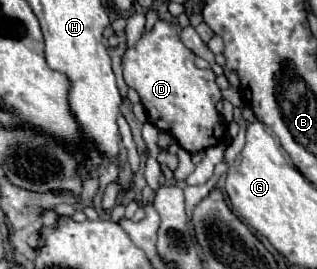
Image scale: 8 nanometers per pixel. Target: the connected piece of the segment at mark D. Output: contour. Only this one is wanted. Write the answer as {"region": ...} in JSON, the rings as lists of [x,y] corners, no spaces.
{"region":[[[159,20],[149,34],[143,34],[133,48],[123,56],[123,76],[127,86],[135,88],[149,114],[149,122],[171,134],[187,152],[201,152],[225,140],[225,124],[221,122],[215,104],[221,100],[221,90],[215,84],[213,70],[199,70],[193,64],[195,54],[179,40],[181,28]]]}

